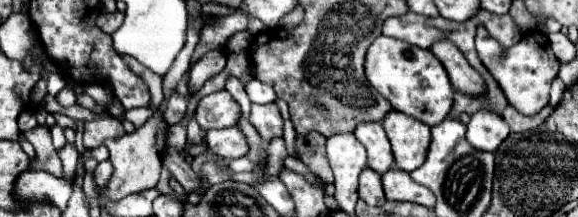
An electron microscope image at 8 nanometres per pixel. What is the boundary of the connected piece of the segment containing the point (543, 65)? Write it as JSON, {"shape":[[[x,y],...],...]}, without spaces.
{"shape":[[[480,25],[476,31],[476,51],[478,51],[480,61],[492,73],[492,77],[504,91],[508,103],[516,111],[520,111],[522,115],[536,115],[542,107],[548,105],[550,83],[558,75],[560,63],[554,57],[554,53],[550,51],[548,39],[544,33],[540,33],[540,31],[526,33],[516,45],[502,49],[500,43],[494,37],[490,37],[490,33]]]}

